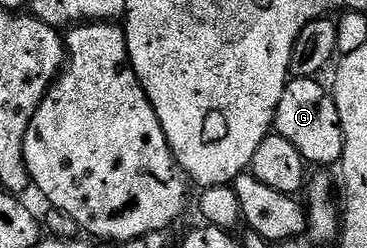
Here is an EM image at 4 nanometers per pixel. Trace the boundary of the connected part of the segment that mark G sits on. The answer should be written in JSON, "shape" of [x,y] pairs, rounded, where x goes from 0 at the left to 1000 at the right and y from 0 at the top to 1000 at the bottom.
{"shape":[[[796,315],[771,367],[766,407],[755,423],[747,524],[777,569],[798,569],[809,585],[809,617],[839,661],[913,657],[935,637],[935,524],[929,472],[918,456],[913,387],[869,339],[866,315],[807,319]]]}

